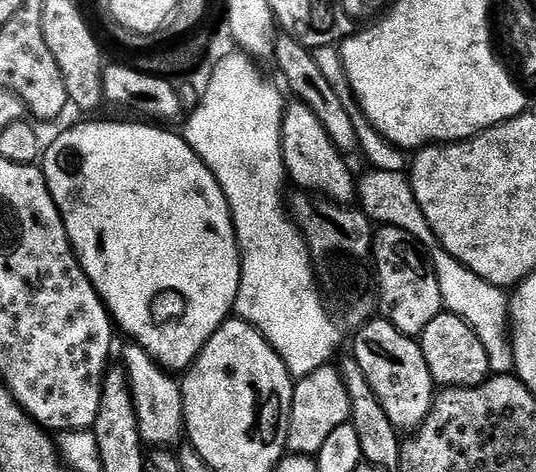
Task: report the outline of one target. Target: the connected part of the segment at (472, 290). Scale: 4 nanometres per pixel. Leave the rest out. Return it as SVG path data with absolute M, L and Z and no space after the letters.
M408 182L407 190L409 190L409 194L413 194L411 198L415 198L413 200L413 206L417 208L417 216L419 216L419 218L417 218L417 220L413 220L411 212L407 212L407 214L409 214L409 218L405 218L405 222L409 222L409 224L404 224L402 228L407 233L413 234L415 239L420 244L420 247L423 248L427 256L430 257L431 263L438 274L438 282L441 285L441 294L446 311L453 313L457 317L461 317L462 320L466 321L466 323L470 325L479 339L481 339L482 345L485 346L486 353L489 356L492 373L494 375L510 375L515 369L515 354L514 351L511 351L511 343L509 339L510 299L508 298L506 291L493 286L489 282L485 282L483 278L474 274L473 271L469 270L469 268L464 266L463 263L457 262L457 260L453 258L447 250L440 246L439 239L437 239L432 227L429 226L428 219L425 218L425 214L424 211L421 210L420 203L417 202L416 194L413 192L411 182Z

